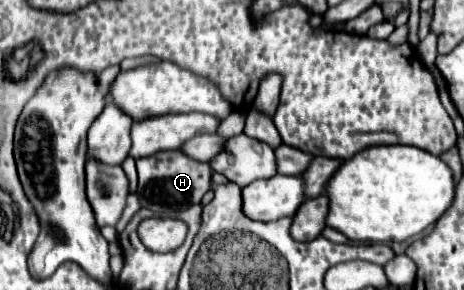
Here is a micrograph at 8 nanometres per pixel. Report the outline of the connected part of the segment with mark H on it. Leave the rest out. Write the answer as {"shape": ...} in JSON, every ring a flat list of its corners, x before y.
{"shape":[[167,150,137,160,139,172,139,202,143,208,153,212,181,212,193,204,199,204,201,198,213,188,211,174,213,168,209,162,199,162,189,158,181,150]]}

